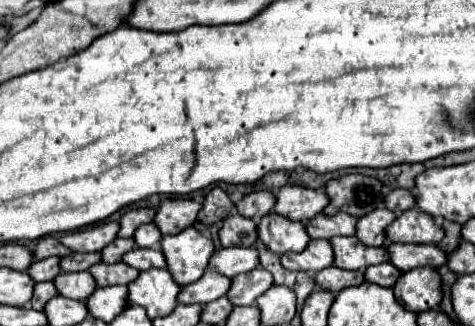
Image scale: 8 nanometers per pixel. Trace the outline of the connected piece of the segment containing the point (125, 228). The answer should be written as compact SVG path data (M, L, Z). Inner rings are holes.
M134 208L134 210L128 210L118 220L120 222L118 236L130 238L140 224L148 224L152 220L154 220L154 210L152 208Z

